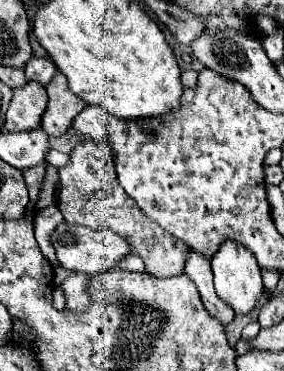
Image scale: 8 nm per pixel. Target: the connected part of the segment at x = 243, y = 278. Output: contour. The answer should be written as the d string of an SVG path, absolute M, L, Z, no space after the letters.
M222 243L222 247L218 249L218 255L214 255L212 259L212 271L214 271L216 293L226 305L230 305L236 313L250 313L256 307L256 303L264 293L264 285L262 285L260 267L254 255L246 251L246 247L236 243Z

